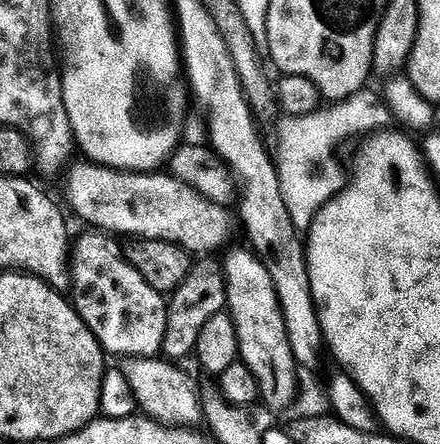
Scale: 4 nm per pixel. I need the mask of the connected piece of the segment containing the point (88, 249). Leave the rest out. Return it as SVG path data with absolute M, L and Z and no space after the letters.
M94 232L77 237L77 249L68 265L69 295L80 318L92 330L103 352L111 357L154 358L162 352L166 337L168 300L163 293L152 290L141 274L127 263L123 251L110 240L101 240Z

